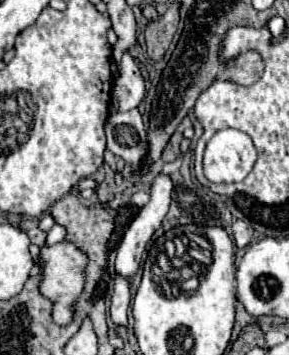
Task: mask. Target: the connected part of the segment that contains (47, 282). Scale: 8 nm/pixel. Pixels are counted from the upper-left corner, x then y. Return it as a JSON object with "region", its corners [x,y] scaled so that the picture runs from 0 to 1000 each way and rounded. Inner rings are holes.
{"region":[[[107,639],[93,651],[107,685],[142,696],[142,792],[135,792],[135,814],[142,831],[170,848],[183,848],[183,904],[197,915],[232,915],[239,904],[253,904],[260,893],[260,859],[266,842],[294,808],[294,746],[308,741],[308,724],[294,724],[294,713],[280,713],[280,701],[266,701],[266,690],[253,690],[253,679],[211,679],[197,690],[156,690],[163,673],[163,651],[142,651],[135,639]]]}

